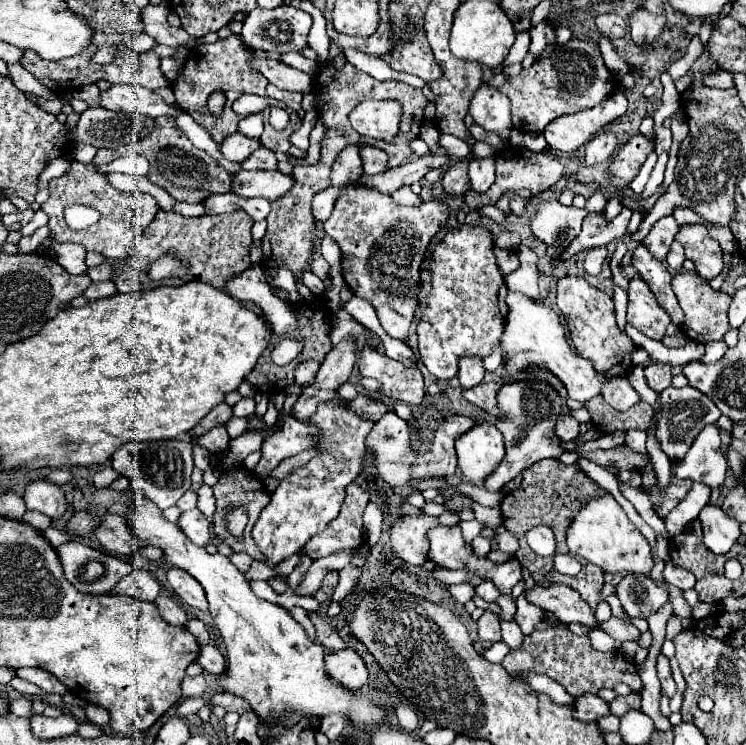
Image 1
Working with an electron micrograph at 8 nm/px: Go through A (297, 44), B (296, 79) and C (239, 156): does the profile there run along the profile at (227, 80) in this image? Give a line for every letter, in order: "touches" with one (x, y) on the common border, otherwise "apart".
A: touches (249, 46)
B: touches (258, 70)
C: touches (227, 136)

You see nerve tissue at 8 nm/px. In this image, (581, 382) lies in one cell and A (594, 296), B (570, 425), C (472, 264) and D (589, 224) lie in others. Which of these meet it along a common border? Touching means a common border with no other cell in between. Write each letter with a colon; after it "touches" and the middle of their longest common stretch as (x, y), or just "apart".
A: touches (592, 364)
B: apart
C: touches (506, 316)
D: apart

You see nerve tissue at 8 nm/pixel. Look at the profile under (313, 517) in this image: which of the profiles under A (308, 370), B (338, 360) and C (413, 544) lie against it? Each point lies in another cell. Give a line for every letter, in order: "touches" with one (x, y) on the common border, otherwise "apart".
A: apart
B: touches (320, 405)
C: apart

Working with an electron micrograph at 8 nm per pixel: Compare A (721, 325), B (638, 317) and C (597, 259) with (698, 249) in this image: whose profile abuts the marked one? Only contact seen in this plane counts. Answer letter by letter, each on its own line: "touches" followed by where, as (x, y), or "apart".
A: touches (700, 277)
B: apart
C: apart

